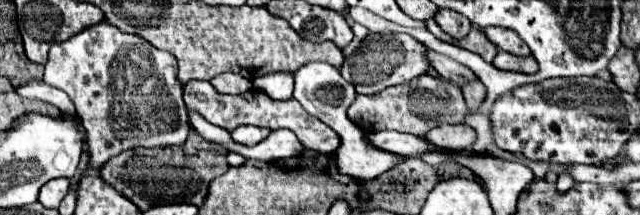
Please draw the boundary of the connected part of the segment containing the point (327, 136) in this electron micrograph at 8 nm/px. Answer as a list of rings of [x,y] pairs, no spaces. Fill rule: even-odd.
[[[189,82],[183,88],[183,98],[185,98],[187,110],[199,112],[207,122],[211,122],[219,128],[225,128],[225,130],[235,130],[241,124],[263,126],[269,130],[289,128],[291,132],[295,132],[299,142],[309,150],[329,154],[339,148],[339,136],[331,128],[327,128],[327,124],[323,124],[321,120],[315,120],[315,116],[307,116],[307,112],[303,112],[303,106],[295,98],[273,100],[265,92],[259,92],[255,88],[247,90],[245,94],[229,96],[229,94],[219,94],[209,82]]]

